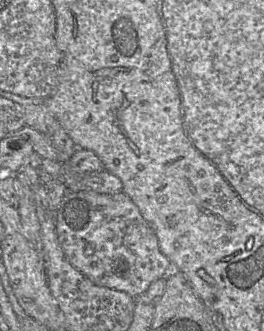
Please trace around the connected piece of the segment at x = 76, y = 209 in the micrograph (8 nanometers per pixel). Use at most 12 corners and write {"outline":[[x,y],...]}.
{"outline":[[68,191],[68,262],[137,298],[171,262],[124,192]]}

